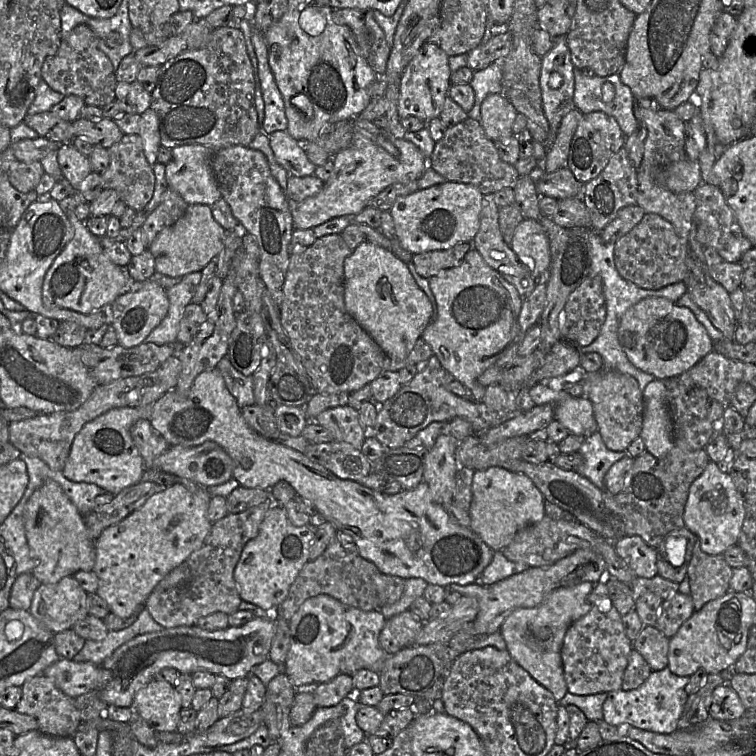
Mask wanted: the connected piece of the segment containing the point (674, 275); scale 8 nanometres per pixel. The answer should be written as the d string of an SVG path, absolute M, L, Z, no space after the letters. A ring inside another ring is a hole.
M646 213L634 228L615 242L614 261L621 277L648 290L684 281L687 272L684 245L674 227L654 213Z

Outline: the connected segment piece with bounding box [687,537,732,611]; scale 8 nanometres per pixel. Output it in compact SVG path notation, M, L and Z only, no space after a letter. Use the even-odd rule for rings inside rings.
M696 537L687 568L694 611L700 610L709 601L725 595L729 591L731 576L732 568L723 555L704 553Z

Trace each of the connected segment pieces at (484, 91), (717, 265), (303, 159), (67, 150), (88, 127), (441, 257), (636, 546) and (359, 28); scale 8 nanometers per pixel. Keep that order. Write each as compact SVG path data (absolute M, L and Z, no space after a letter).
M502 61L493 62L484 69L474 71L469 84L474 90L475 99L472 109L467 112L468 117L480 122L483 100L489 94L504 93L502 85Z
M705 247L703 254L711 277L729 294L741 287L745 269L739 262L726 262L711 247Z
M287 130L271 133L269 143L276 162L289 175L304 177L314 174L316 166L307 158L303 143L292 138Z
M63 144L57 150L57 157L63 178L75 191L92 172L87 156L80 153L72 144Z
M79 118L71 122L71 125L74 138L84 138L93 146L106 149L109 149L124 135L115 121L109 118L102 118L97 122Z
M463 242L445 250L413 254L412 263L421 277L429 279L441 270L459 266L471 247L472 243Z
M624 536L612 543L617 555L630 566L639 581L650 580L658 575L658 552L640 536Z
M333 8L332 16L336 23L348 26L370 68L383 75L391 47L385 33L377 23L374 9L365 8Z

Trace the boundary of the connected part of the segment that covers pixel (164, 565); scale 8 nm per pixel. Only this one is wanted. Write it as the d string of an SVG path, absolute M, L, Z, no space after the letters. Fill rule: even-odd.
M176 483L154 494L140 508L101 533L95 541L96 557L93 571L98 577L96 593L107 603L111 613L121 619L129 618L139 605L145 603L156 585L169 572L203 545L213 524L207 516L211 498L208 488L190 491L182 484Z

